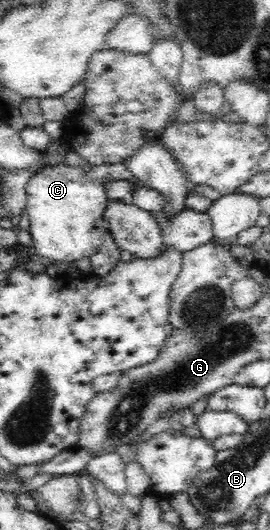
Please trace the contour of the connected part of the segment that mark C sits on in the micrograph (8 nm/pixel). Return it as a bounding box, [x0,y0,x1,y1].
[25,163,133,263]

